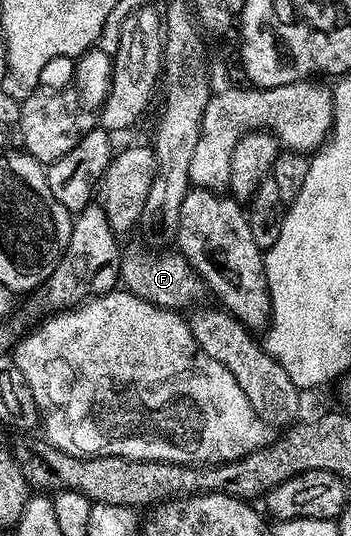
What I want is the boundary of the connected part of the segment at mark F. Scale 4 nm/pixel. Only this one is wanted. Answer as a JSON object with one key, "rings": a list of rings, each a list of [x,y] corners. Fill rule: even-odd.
{"rings":[[[143,245],[126,246],[119,263],[121,285],[126,292],[145,299],[162,309],[190,310],[205,294],[205,286],[198,273],[191,268],[182,253],[154,253]]]}

